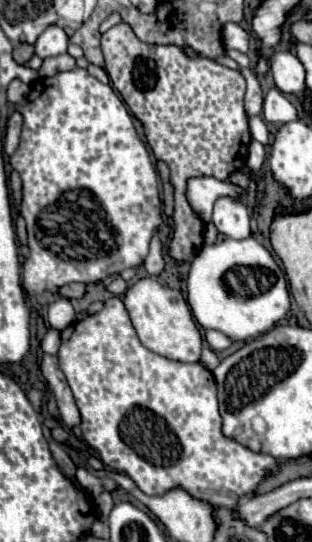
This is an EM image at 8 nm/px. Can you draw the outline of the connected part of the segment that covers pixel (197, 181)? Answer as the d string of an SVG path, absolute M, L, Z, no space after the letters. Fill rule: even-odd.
M191 178L187 182L187 200L191 208L208 223L212 216L213 206L216 200L229 196L239 202L243 194L243 188L227 182L227 180L215 180L215 178Z

